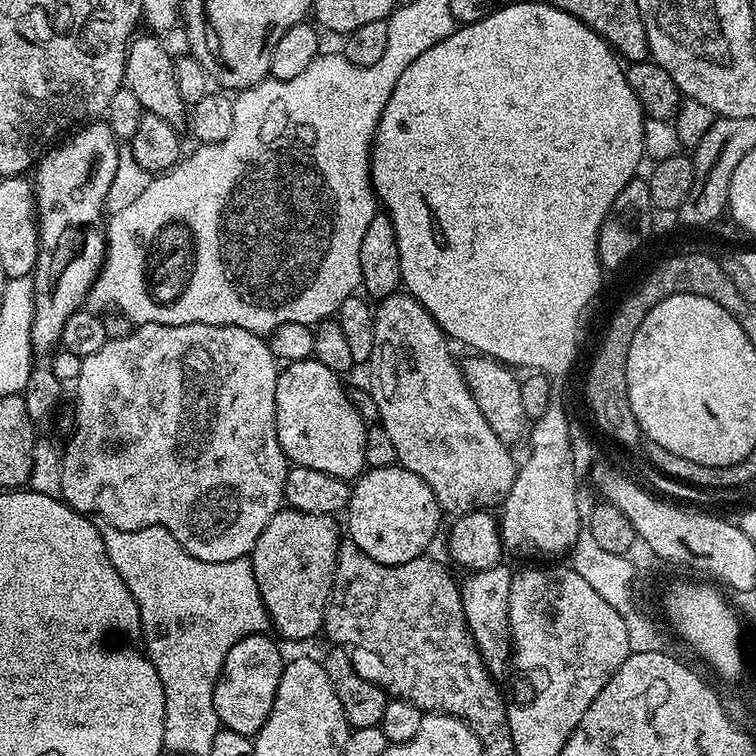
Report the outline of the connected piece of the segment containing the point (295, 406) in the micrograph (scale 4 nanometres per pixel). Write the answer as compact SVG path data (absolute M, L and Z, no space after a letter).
M315 358L294 360L279 369L276 378L276 429L278 442L284 455L293 465L301 464L310 470L322 470L322 474L334 474L338 478L351 481L365 471L364 447L366 446L365 422L354 410L345 385L340 385L341 377Z

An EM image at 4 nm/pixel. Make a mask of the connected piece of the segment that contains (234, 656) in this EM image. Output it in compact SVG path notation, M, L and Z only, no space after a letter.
M257 634L234 642L214 686L214 710L221 725L243 736L255 737L262 730L278 694L278 682L286 660L280 657L280 648L270 637Z

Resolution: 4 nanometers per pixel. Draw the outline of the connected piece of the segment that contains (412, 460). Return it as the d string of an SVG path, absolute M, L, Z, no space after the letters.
M397 290L388 296L379 297L374 308L374 350L366 365L366 371L368 371L366 387L372 393L374 402L378 402L379 427L384 428L386 434L390 434L390 438L394 441L394 450L399 467L410 470L410 474L418 474L418 478L422 478L422 482L426 482L426 486L430 486L434 498L445 513L459 514L461 512L492 510L495 509L495 504L496 507L503 505L505 498L508 497L510 486L514 486L518 460L512 457L513 449L509 445L503 444L494 434L494 430L490 430L486 418L482 418L482 410L478 410L478 402L474 402L474 394L470 394L470 390L464 381L464 375L460 372L457 357L452 357L448 344L450 345L449 337L444 335L444 331L440 329L438 322L434 322L432 315L413 296L408 295L407 291Z

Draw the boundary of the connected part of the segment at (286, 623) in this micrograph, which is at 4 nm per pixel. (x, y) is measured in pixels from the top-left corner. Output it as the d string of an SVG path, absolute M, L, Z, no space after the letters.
M287 506L266 522L266 530L258 534L258 542L252 547L250 559L262 602L268 611L273 629L277 628L288 640L308 640L311 636L320 636L324 627L324 609L328 607L328 598L332 594L332 578L336 575L336 552L340 548L342 532L336 529L337 521L331 516L306 514Z

